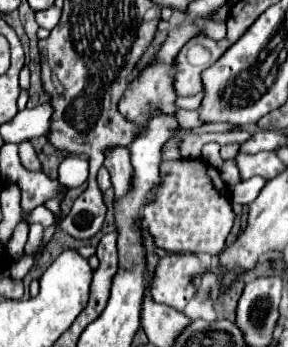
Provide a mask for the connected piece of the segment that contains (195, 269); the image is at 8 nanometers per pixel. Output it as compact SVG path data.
M166 255L158 261L151 286L151 296L156 303L182 311L194 297L196 287L192 285L194 275L202 275L208 267L196 255Z

